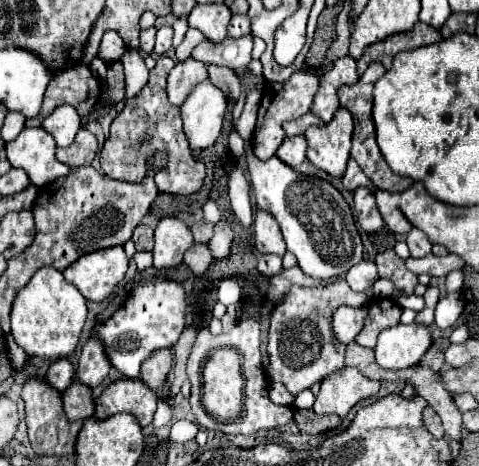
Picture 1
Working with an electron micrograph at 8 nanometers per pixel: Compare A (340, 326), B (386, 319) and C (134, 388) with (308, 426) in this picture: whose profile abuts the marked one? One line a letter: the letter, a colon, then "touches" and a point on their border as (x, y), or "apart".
A: apart
B: apart
C: apart

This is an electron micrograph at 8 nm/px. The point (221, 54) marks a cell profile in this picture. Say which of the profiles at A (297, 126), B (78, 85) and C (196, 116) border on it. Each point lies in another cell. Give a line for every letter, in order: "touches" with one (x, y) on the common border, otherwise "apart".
A: apart
B: apart
C: apart

